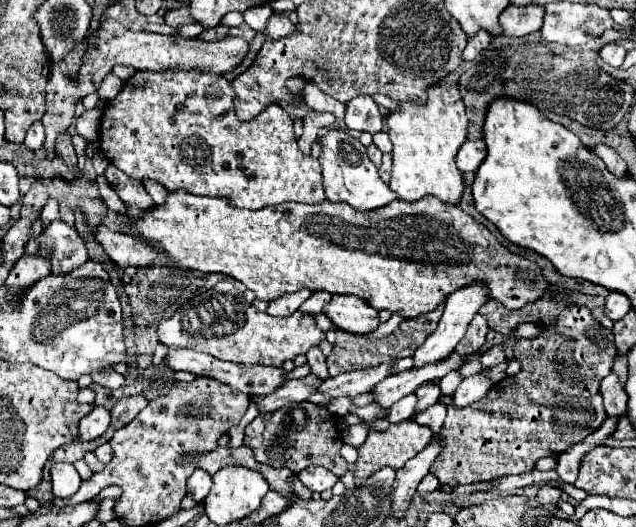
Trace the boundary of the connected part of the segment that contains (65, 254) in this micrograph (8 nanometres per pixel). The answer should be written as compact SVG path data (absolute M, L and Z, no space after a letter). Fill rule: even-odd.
M63 219L51 221L39 235L37 255L51 261L53 275L65 275L81 267L87 257L87 247L75 227L67 225Z

